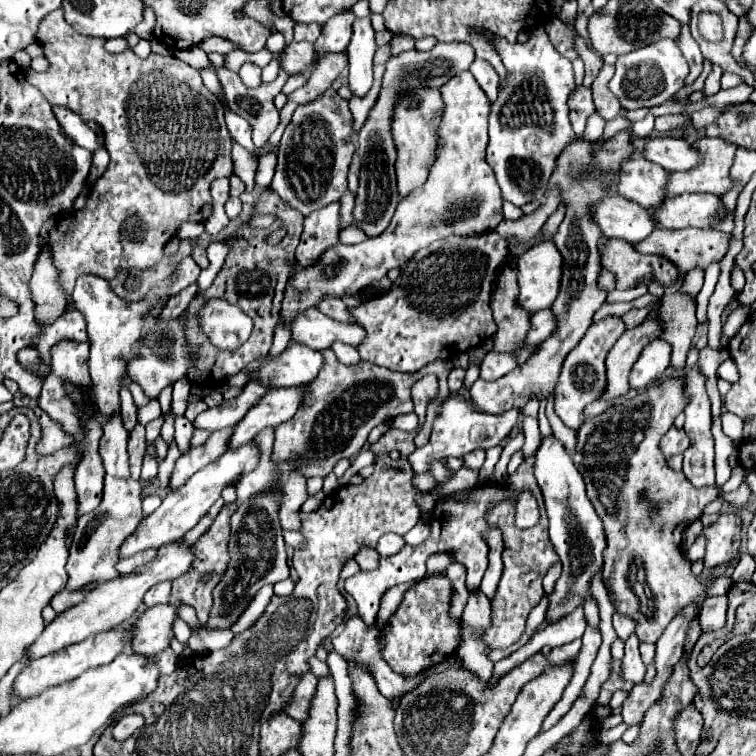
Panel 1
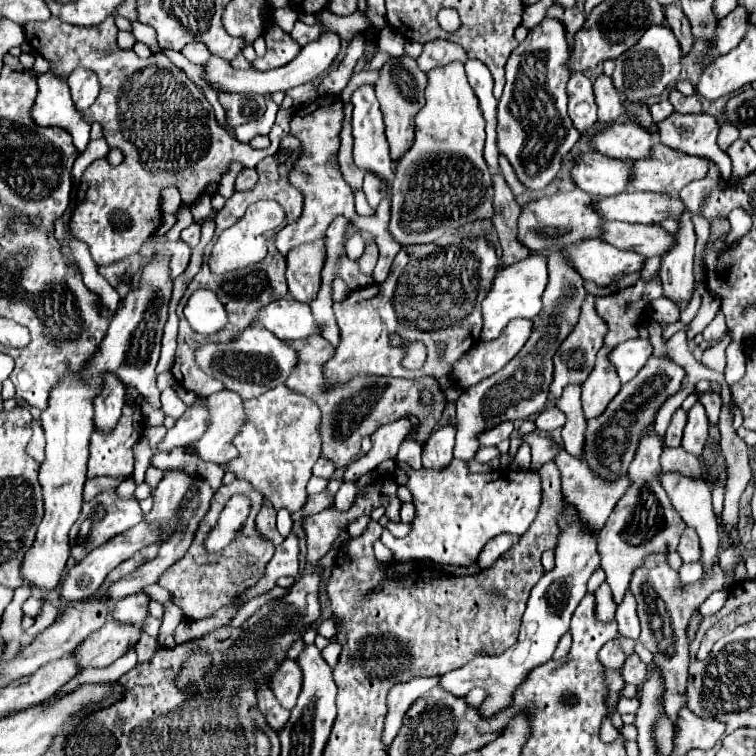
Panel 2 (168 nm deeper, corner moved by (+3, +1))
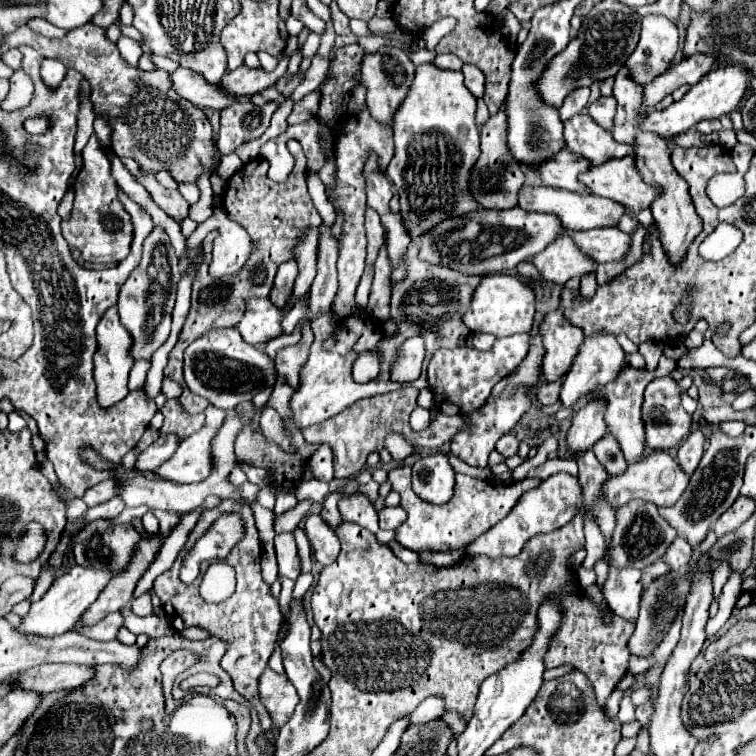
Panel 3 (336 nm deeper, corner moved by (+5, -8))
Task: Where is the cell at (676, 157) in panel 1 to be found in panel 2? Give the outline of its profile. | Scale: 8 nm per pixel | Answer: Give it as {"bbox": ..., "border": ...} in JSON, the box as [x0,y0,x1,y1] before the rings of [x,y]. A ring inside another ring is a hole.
{"bbox":[594,123,652,159],"border":[[[614,123],[594,135],[596,151],[616,159],[648,159],[652,151],[652,133],[632,123]]]}

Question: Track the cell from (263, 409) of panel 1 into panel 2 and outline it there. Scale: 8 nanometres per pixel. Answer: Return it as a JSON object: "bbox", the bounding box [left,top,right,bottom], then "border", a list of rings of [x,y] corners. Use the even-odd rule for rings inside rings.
{"bbox":[192,389,246,465],"border":[[[224,389],[206,399],[206,409],[210,411],[210,427],[202,439],[192,443],[192,447],[204,461],[226,465],[238,455],[232,439],[246,423],[244,399],[238,393]]]}

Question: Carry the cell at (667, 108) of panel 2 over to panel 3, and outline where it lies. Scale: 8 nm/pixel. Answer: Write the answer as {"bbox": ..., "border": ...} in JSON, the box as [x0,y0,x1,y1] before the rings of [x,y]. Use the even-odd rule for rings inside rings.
{"bbox":[640,64,746,140],"border":[[[722,64],[718,70],[708,72],[698,84],[694,84],[678,102],[672,102],[666,110],[662,112],[650,112],[642,124],[640,130],[642,132],[654,132],[664,140],[670,140],[678,134],[688,132],[690,128],[694,128],[698,122],[702,120],[714,120],[720,118],[724,114],[730,114],[742,100],[744,90],[746,90],[746,68],[744,66],[736,66],[736,64]]]}

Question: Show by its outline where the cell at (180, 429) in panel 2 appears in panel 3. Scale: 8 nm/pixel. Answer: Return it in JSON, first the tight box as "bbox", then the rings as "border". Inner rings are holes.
{"bbox":[136,434,180,472],"border":[[[172,434],[160,436],[154,444],[150,444],[144,452],[138,454],[136,458],[136,472],[154,472],[164,460],[168,460],[168,456],[172,456],[172,452],[176,450],[176,444],[180,444],[180,440],[176,440]]]}

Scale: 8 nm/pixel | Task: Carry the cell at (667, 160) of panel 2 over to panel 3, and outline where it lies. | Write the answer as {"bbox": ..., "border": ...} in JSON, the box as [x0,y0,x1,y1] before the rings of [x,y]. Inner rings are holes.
{"bbox":[578,154,658,216],"border":[[[632,154],[592,166],[578,178],[594,196],[610,198],[622,204],[630,216],[636,216],[640,210],[648,208],[658,194],[658,188],[652,188],[640,180]]]}

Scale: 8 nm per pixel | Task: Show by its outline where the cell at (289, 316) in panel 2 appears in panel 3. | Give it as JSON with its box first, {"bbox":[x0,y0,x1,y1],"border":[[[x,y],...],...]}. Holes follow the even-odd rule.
{"bbox":[238,298,282,344],"border":[[[252,298],[246,302],[238,330],[248,344],[262,344],[282,334],[280,318],[280,310],[268,298]]]}

